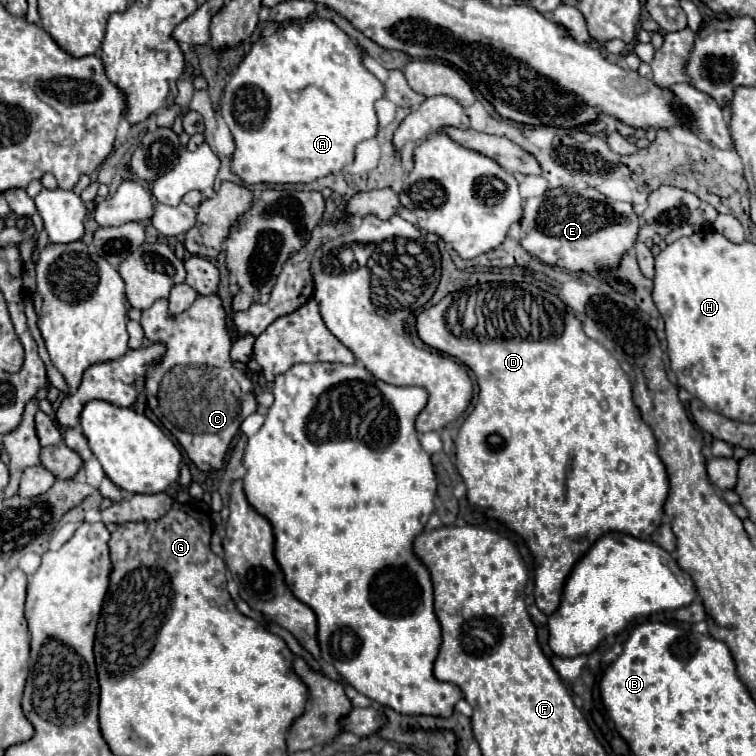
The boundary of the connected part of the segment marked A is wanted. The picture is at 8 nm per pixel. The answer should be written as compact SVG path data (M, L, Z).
M312 18L304 24L290 22L280 26L270 38L254 42L226 84L222 98L220 116L236 142L232 172L246 184L306 184L352 164L354 148L378 132L374 102L384 96L384 84L362 64L364 54L344 30L326 18Z

